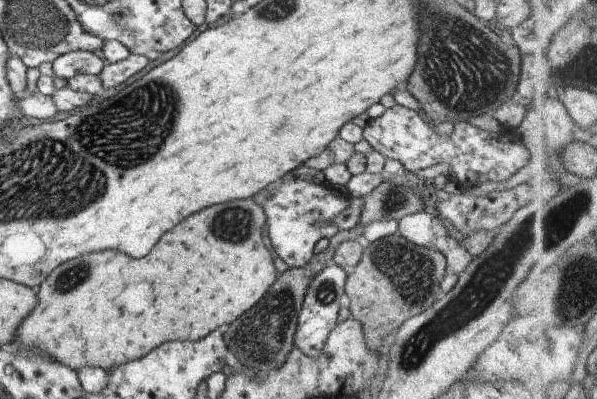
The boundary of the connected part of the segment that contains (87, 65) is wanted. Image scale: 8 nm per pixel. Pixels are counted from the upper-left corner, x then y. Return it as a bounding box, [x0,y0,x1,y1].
[52,51,104,80]

